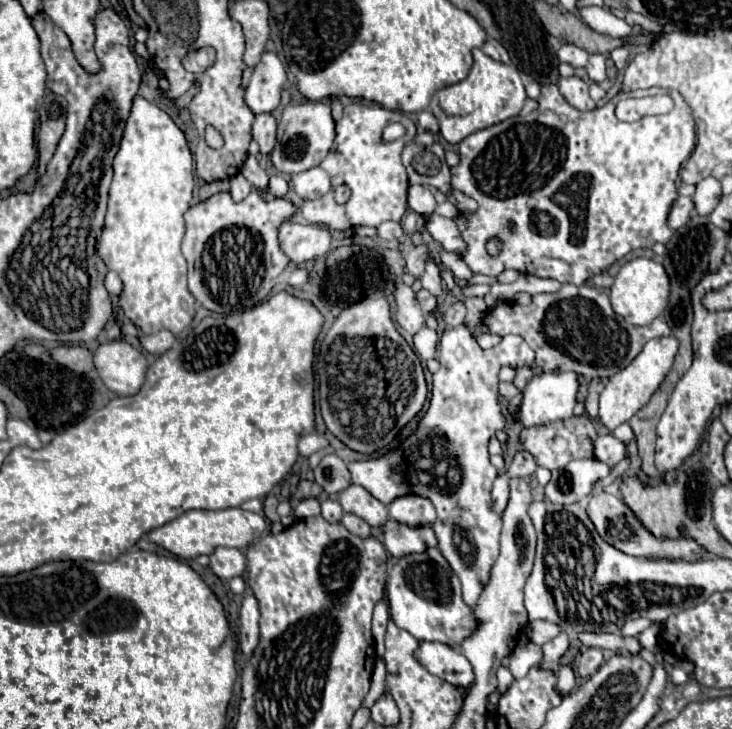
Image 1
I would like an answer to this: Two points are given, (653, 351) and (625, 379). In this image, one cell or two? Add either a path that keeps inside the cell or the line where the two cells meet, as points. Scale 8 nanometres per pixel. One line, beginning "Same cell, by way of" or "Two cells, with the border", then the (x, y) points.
Same cell, by way of (640, 368)

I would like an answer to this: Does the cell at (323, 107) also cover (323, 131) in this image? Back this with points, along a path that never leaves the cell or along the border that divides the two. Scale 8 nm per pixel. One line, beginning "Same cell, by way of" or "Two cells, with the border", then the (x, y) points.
Same cell, by way of (322, 119)

